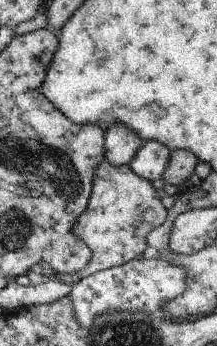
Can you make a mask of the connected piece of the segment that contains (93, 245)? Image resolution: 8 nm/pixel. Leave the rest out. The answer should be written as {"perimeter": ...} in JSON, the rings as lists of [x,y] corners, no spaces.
{"perimeter":[[[104,160],[97,167],[93,191],[90,193],[87,209],[78,217],[74,233],[78,235],[93,251],[92,259],[81,274],[57,275],[49,264],[41,262],[31,267],[26,273],[30,285],[46,284],[51,280],[62,280],[74,285],[82,277],[126,264],[128,261],[141,258],[147,247],[147,235],[156,227],[165,223],[165,207],[155,195],[155,187],[147,178],[141,179],[131,169],[130,163],[119,167]]]}

